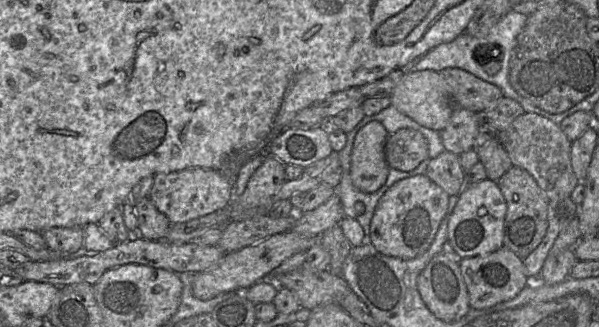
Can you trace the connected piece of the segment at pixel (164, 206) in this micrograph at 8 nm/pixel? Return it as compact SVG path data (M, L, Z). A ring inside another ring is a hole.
M188 168L154 176L149 198L171 224L193 219L227 208L233 199L233 185L221 172L203 168Z

